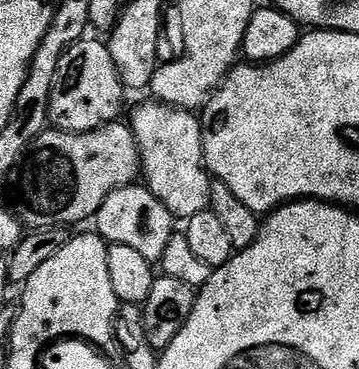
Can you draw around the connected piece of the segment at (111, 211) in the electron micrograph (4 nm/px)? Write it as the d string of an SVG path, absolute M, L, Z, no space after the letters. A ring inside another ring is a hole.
M140 183L127 185L106 195L106 203L102 203L94 218L95 232L109 245L134 247L134 251L142 251L143 257L153 263L158 263L162 259L162 253L170 243L174 232L172 224L172 212Z

